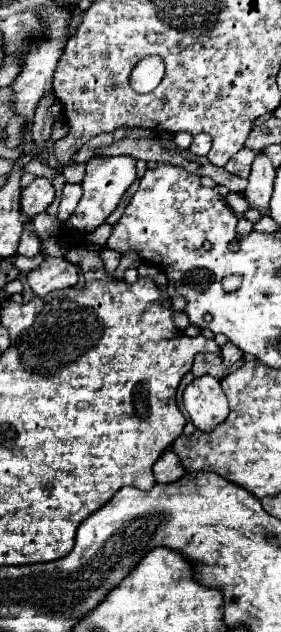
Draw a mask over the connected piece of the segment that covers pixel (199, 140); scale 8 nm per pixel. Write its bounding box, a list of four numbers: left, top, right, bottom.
[190,132,212,156]

